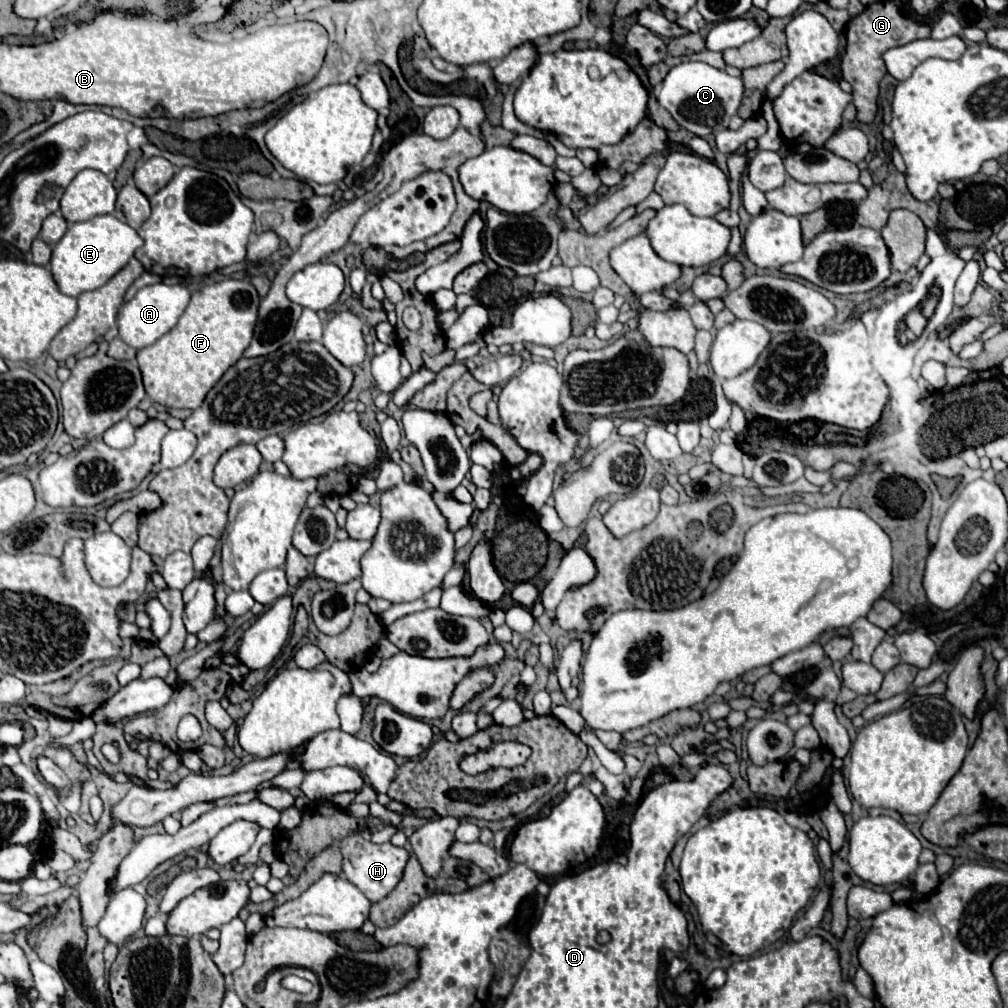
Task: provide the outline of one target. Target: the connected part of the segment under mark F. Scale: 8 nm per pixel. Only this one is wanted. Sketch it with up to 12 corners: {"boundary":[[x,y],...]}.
{"boundary":[[248,280],[196,290],[136,358],[148,396],[200,408],[248,348]]}

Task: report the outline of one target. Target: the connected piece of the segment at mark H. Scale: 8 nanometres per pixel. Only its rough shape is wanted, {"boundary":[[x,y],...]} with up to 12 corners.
{"boundary":[[358,834],[340,842],[346,878],[370,902],[400,882],[410,852]]}

